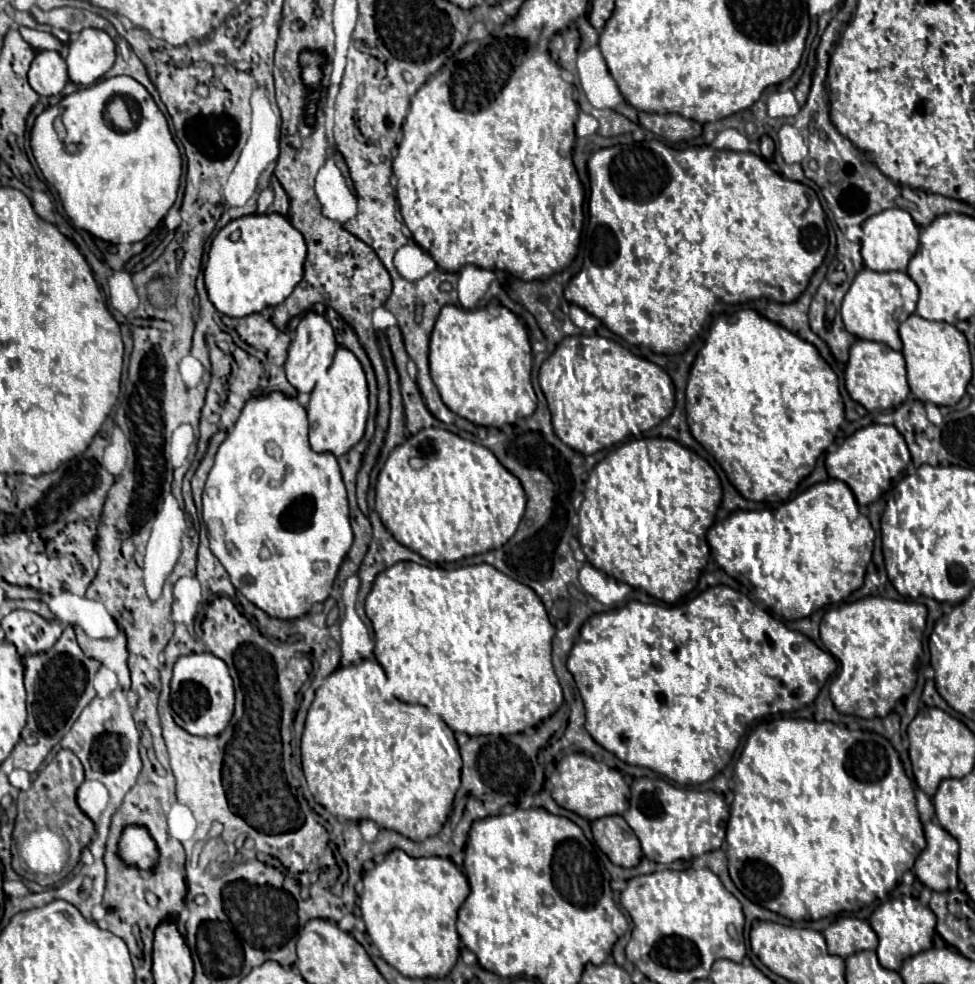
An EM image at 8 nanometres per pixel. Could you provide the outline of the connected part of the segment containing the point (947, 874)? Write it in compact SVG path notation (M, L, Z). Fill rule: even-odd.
M930 820L924 824L924 834L926 834L926 850L916 858L916 866L914 866L914 874L916 878L928 886L930 890L936 892L946 892L948 890L957 888L958 886L958 842L938 822Z

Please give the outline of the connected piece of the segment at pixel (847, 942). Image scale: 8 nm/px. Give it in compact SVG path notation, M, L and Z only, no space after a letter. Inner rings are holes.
M852 916L838 918L822 934L828 944L828 952L840 958L848 958L850 954L862 950L874 950L878 946L878 936L870 924Z

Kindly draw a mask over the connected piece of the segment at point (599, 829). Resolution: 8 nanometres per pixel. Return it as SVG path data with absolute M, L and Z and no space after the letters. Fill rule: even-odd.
M604 816L592 822L592 834L598 848L612 864L632 868L642 860L640 840L622 816Z

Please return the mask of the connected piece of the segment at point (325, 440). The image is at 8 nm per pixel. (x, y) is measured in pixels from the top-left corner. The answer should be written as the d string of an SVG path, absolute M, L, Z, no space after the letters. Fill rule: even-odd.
M346 348L336 350L334 362L328 370L328 378L330 382L320 382L310 394L310 446L314 452L330 452L338 458L346 454L352 446L356 446L364 436L369 413L369 390L360 362Z

